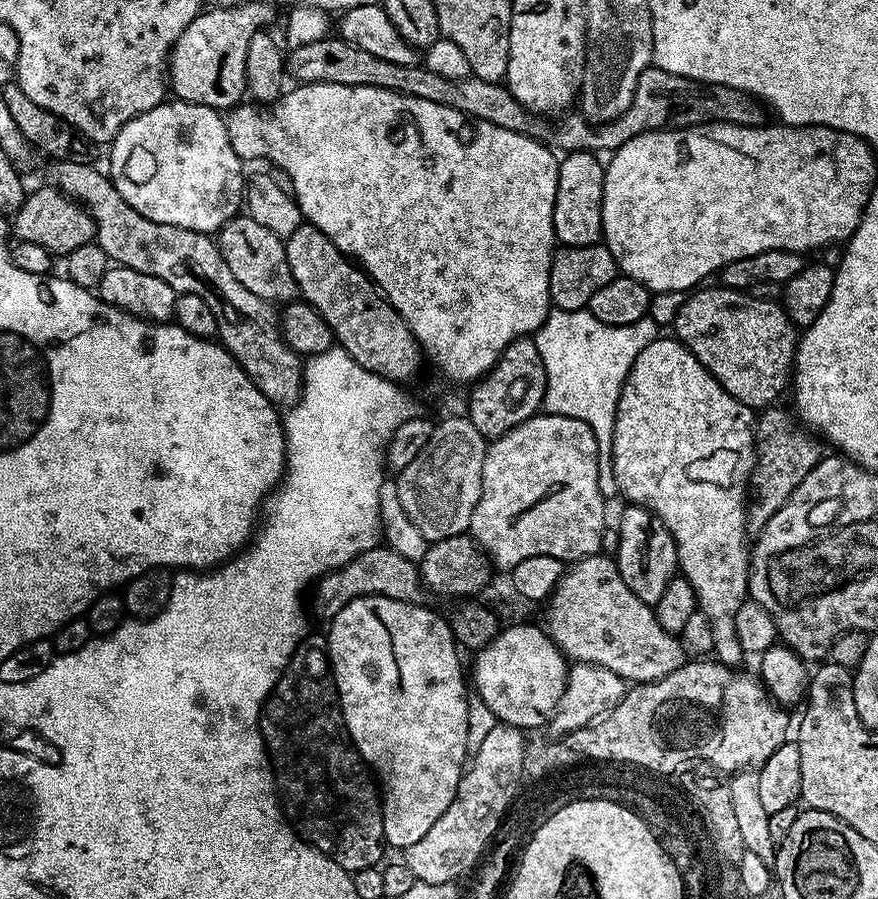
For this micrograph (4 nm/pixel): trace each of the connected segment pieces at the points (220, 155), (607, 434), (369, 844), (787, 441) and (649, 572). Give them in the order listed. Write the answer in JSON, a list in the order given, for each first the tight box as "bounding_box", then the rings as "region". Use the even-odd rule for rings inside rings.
[{"bounding_box":[110,99,245,234],"region":[[[178,99],[160,104],[126,122],[110,151],[112,185],[138,214],[154,222],[216,234],[245,203],[242,161],[230,146],[225,117],[215,108]]]},{"bounding_box":[534,308,658,498],"region":[[[583,308],[578,310],[549,311],[544,324],[534,334],[538,354],[542,354],[542,366],[546,366],[546,394],[542,405],[544,412],[566,418],[578,418],[594,430],[598,442],[598,486],[605,498],[617,495],[614,478],[612,439],[618,410],[618,398],[634,358],[658,339],[656,324],[652,318],[630,322],[630,326],[606,326],[598,322],[594,314]]]},{"bounding_box":[260,634,386,874],"region":[[[315,634],[309,635],[296,649],[292,661],[280,675],[276,689],[264,702],[264,711],[260,714],[260,733],[264,736],[268,759],[272,761],[272,774],[276,778],[276,791],[282,801],[284,815],[296,829],[296,834],[338,862],[338,866],[350,874],[377,867],[386,853],[382,796],[373,773],[348,737],[348,728],[344,725],[344,716],[340,713],[338,697],[330,679],[326,644],[321,637],[319,640]]]},{"bounding_box":[746,426,826,534],"region":[[[802,426],[796,428],[760,428],[756,433],[756,466],[748,480],[746,507],[748,527],[758,534],[782,510],[782,506],[798,490],[802,478],[814,470],[814,466],[825,455],[826,448],[821,437],[809,432]]]},{"bounding_box":[614,503,677,606],"region":[[[634,503],[627,507],[620,516],[620,537],[616,540],[614,559],[622,574],[622,582],[626,582],[642,602],[655,606],[672,577],[677,575],[676,543],[668,527],[649,508]]]}]

